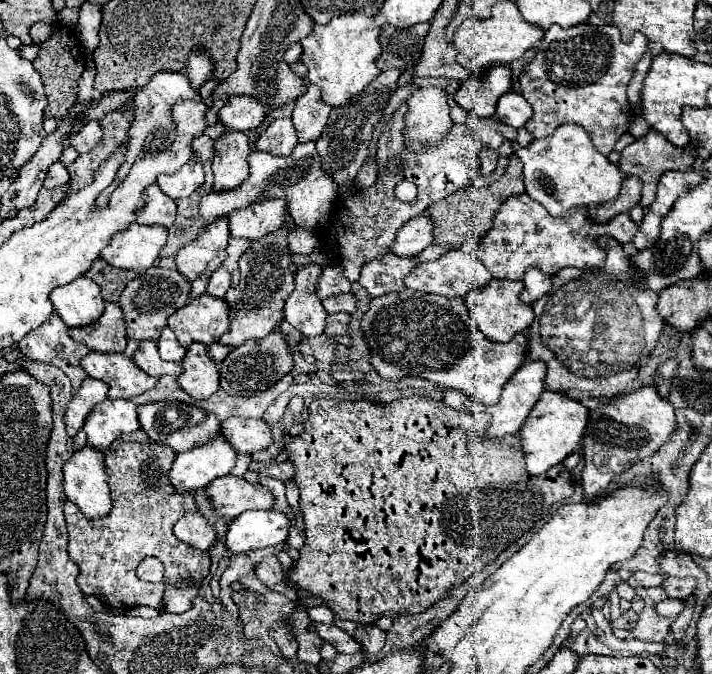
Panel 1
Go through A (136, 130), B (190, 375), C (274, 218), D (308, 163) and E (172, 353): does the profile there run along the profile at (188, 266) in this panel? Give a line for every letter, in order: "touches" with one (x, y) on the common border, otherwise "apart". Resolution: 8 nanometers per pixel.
A: apart
B: apart
C: touches (228, 227)
D: touches (216, 220)
E: apart

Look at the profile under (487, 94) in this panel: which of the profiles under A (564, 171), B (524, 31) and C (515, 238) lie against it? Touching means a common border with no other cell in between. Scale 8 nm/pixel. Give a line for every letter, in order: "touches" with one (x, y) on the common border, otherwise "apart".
A: apart
B: touches (489, 67)
C: apart

